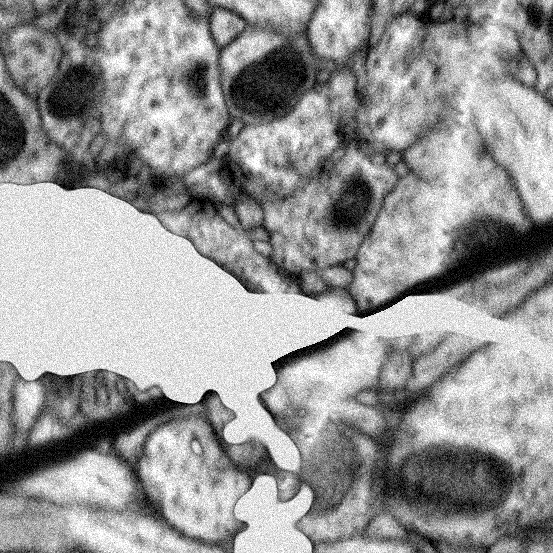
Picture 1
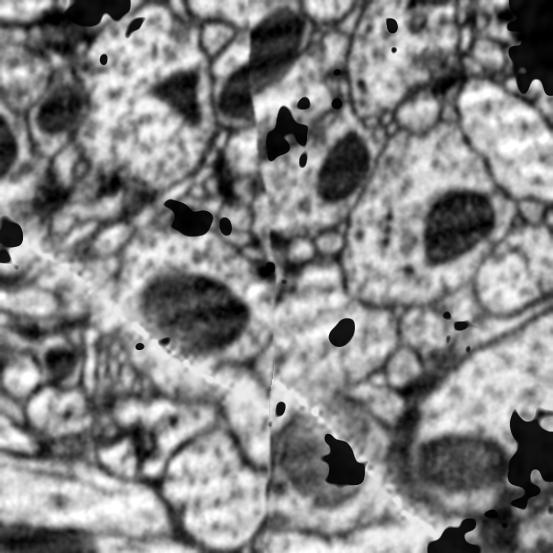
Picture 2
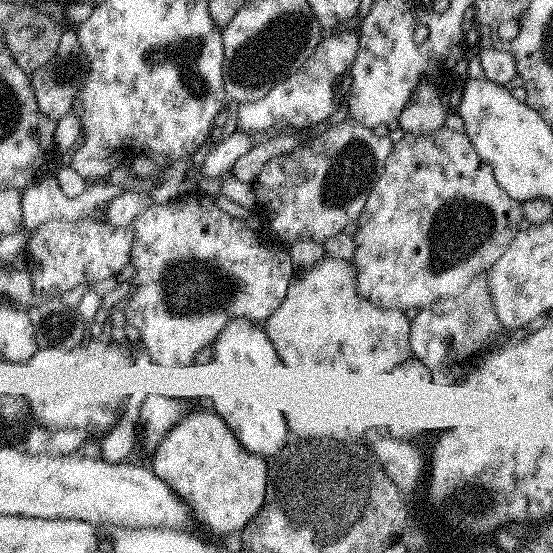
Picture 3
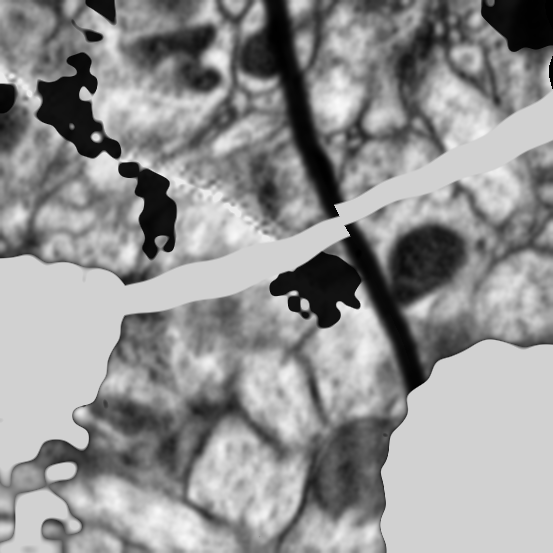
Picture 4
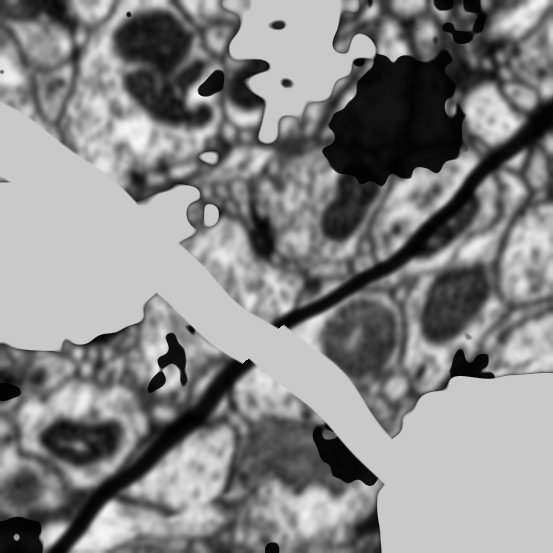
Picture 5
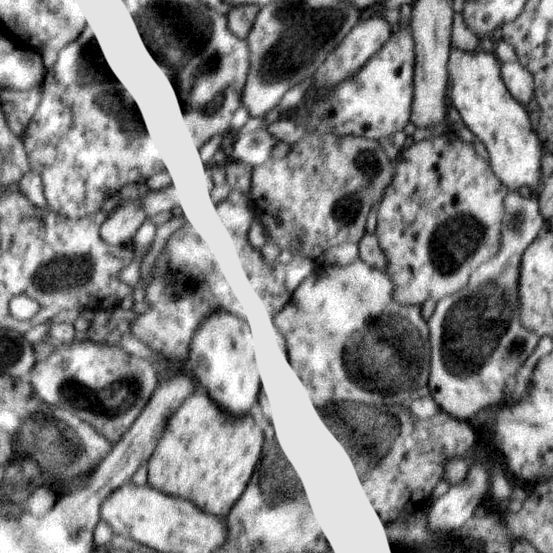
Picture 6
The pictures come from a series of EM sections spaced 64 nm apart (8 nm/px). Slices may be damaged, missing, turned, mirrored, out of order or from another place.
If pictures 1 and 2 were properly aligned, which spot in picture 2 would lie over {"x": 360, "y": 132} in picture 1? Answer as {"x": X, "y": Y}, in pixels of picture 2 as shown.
{"x": 354, "y": 94}

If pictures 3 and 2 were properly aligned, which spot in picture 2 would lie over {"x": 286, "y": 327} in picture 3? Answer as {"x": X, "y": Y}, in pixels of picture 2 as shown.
{"x": 279, "y": 325}

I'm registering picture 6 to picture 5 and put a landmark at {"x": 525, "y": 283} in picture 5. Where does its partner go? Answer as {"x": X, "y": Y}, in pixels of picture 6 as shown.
{"x": 538, "y": 314}

